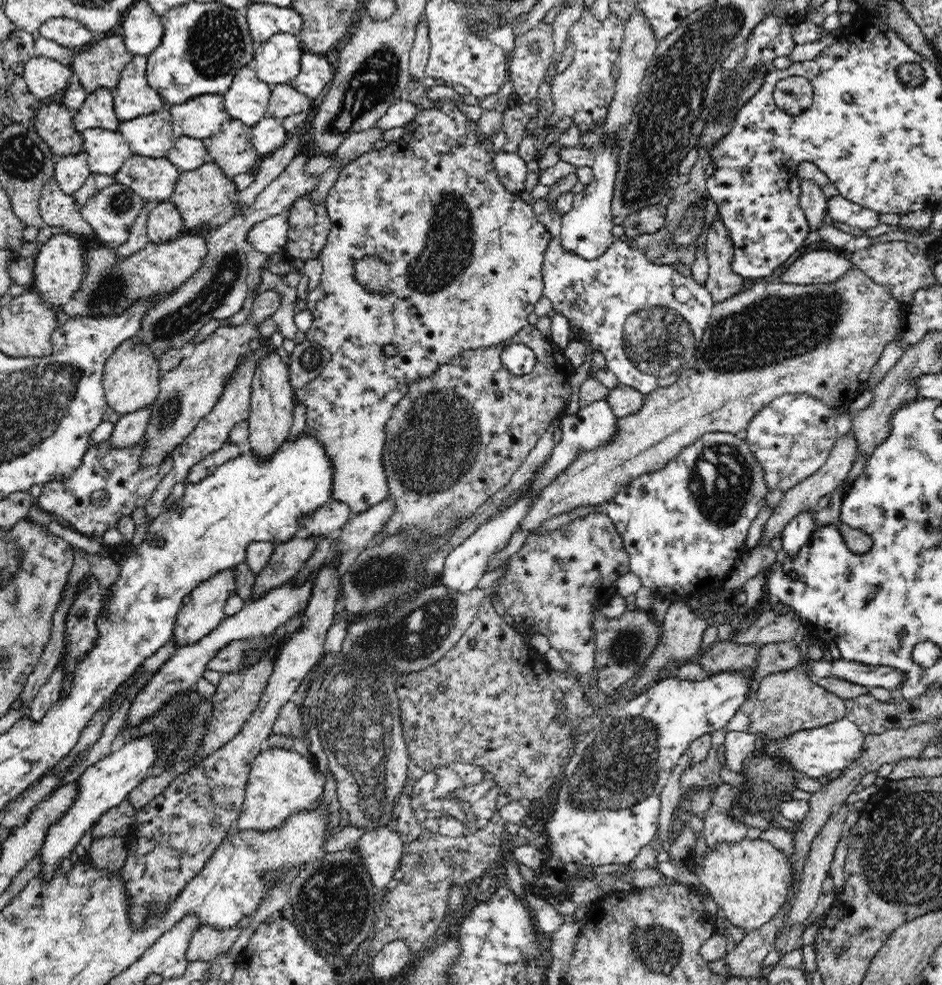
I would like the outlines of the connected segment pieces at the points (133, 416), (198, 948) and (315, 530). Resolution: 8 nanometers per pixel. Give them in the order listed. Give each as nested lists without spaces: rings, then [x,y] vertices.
[[[152,405],[142,407],[136,412],[123,414],[114,425],[108,441],[112,447],[126,448],[137,445],[144,438],[144,430],[150,424]]]
[[[238,923],[227,929],[216,929],[210,925],[202,925],[190,938],[186,959],[188,962],[214,962],[218,954],[226,953],[232,948],[240,936],[242,928]]]
[[[331,500],[308,516],[300,518],[297,536],[322,537],[334,535],[352,516],[350,506],[344,501]]]

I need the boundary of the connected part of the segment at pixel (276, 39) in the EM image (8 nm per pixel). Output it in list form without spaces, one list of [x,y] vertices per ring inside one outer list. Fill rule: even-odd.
[[[274,34],[256,45],[253,59],[257,78],[270,86],[289,84],[301,70],[303,53],[297,35]]]

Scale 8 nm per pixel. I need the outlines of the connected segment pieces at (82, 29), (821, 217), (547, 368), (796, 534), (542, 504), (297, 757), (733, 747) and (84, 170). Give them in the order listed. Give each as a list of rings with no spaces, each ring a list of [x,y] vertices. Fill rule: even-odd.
[[[66,17],[51,18],[39,26],[37,34],[71,50],[76,46],[87,47],[94,36],[80,21]]]
[[[800,178],[798,206],[805,213],[809,229],[812,232],[816,232],[820,226],[828,222],[826,200],[822,187],[816,185],[814,181]]]
[[[528,324],[528,326],[522,328],[518,334],[514,334],[512,338],[488,347],[489,348],[482,346],[478,349],[463,351],[452,361],[442,364],[434,374],[430,374],[430,376],[426,376],[426,378],[420,378],[418,382],[410,384],[410,386],[408,386],[409,393],[393,408],[391,417],[386,423],[382,464],[384,465],[384,469],[386,469],[386,477],[388,477],[388,497],[394,501],[394,512],[392,512],[390,520],[386,522],[386,526],[376,534],[376,538],[374,538],[374,541],[370,544],[375,545],[384,537],[393,535],[398,531],[406,531],[406,533],[412,535],[418,543],[423,543],[426,539],[433,539],[434,537],[439,537],[447,533],[447,530],[454,527],[458,521],[462,522],[462,520],[466,520],[472,516],[478,506],[484,504],[487,498],[490,498],[492,494],[498,492],[498,490],[508,484],[510,477],[522,466],[522,463],[526,460],[538,440],[542,438],[544,431],[550,426],[550,423],[560,417],[560,414],[566,410],[566,406],[568,406],[572,394],[569,380],[576,368],[564,357],[563,350],[561,350],[558,345],[555,345],[552,339],[544,336],[535,325]],[[509,344],[524,344],[534,352],[536,364],[530,374],[518,376],[512,374],[507,368],[504,368],[501,361],[502,350]]]
[[[814,510],[796,514],[786,526],[784,526],[781,540],[783,542],[784,552],[790,559],[794,559],[801,552],[802,546],[810,540],[812,532],[815,530]]]
[[[852,264],[838,280],[828,284],[797,285],[751,281],[745,290],[715,303],[694,361],[678,374],[672,386],[657,388],[644,395],[644,404],[636,414],[618,418],[616,434],[594,450],[580,450],[578,458],[536,498],[518,524],[518,531],[534,532],[551,516],[569,512],[578,506],[606,504],[634,478],[659,469],[680,450],[711,432],[738,435],[762,408],[782,395],[812,395],[830,405],[832,410],[847,408],[861,391],[886,346],[894,340],[903,322],[903,304],[891,292]]]
[[[265,746],[262,751],[256,754],[254,762],[252,762],[252,768],[250,768],[250,774],[248,774],[248,782],[246,782],[244,802],[234,823],[235,828],[238,831],[258,831],[262,833],[272,831],[273,828],[280,828],[280,824],[290,814],[316,808],[318,802],[322,800],[324,784],[326,784],[326,777],[320,773],[316,762],[311,756],[302,756],[298,752],[284,748],[269,748]]]
[[[726,731],[724,758],[727,768],[742,774],[743,762],[751,755],[755,747],[756,735],[748,731]]]
[[[82,152],[57,158],[53,178],[58,181],[62,192],[73,195],[79,188],[82,188],[90,173],[88,154]]]

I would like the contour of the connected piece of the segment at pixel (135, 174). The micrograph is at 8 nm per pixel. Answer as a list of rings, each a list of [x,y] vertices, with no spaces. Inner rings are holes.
[[[137,155],[124,161],[115,180],[130,187],[145,201],[168,201],[182,172],[166,157],[149,158]]]

